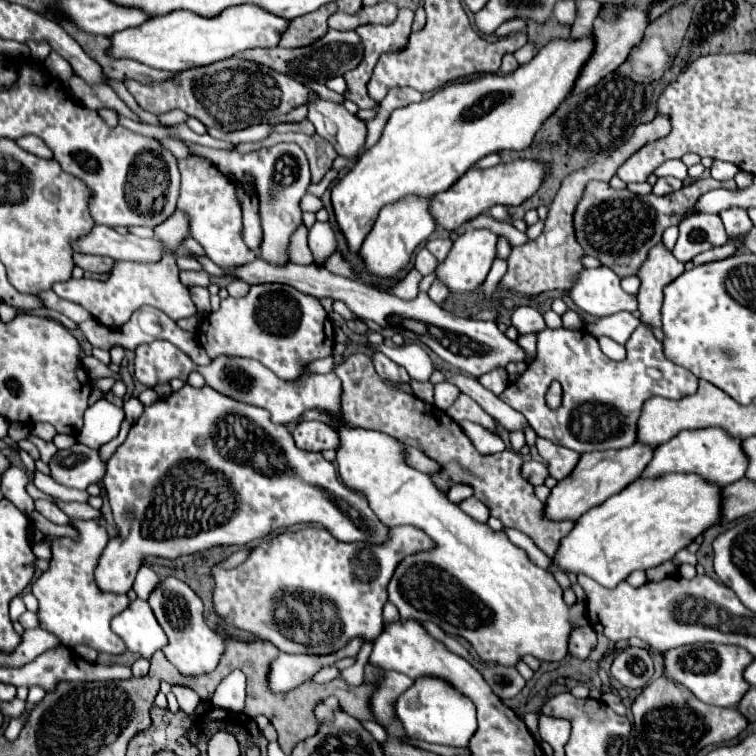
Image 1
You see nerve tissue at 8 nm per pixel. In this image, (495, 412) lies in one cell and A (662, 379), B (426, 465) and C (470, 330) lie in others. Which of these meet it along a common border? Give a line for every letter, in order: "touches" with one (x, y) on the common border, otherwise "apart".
A: touches (515, 409)
B: apart
C: touches (465, 373)

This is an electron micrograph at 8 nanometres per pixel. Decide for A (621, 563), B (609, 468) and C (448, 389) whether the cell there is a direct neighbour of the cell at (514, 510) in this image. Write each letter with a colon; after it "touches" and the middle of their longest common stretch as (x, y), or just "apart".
A: touches (561, 539)
B: touches (553, 520)
C: touches (438, 407)

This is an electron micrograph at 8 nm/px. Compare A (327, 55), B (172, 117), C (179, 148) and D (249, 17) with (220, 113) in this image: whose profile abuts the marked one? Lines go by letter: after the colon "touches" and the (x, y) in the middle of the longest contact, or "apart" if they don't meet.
A: touches (269, 67)
B: touches (176, 108)
C: apart
D: touches (205, 65)

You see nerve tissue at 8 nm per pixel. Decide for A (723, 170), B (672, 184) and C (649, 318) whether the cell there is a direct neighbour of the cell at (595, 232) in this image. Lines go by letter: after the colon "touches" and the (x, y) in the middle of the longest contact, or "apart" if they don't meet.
A: touches (721, 180)
B: touches (667, 193)
C: touches (648, 256)

